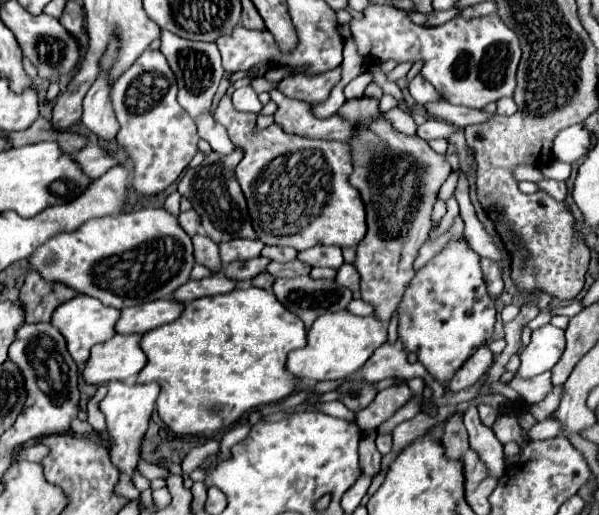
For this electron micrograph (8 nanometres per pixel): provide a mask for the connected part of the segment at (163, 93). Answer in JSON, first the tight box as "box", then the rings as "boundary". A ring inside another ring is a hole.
{"box":[110,50,198,196],"boundary":[[[146,50],[112,86],[110,92],[110,102],[116,114],[116,120],[120,124],[118,132],[118,144],[126,150],[130,164],[132,164],[132,188],[136,194],[142,196],[152,196],[164,192],[178,176],[180,172],[188,166],[188,162],[194,158],[198,152],[198,134],[196,134],[196,124],[192,118],[178,106],[176,102],[176,78],[172,70],[168,68],[168,62],[162,52]]]}

